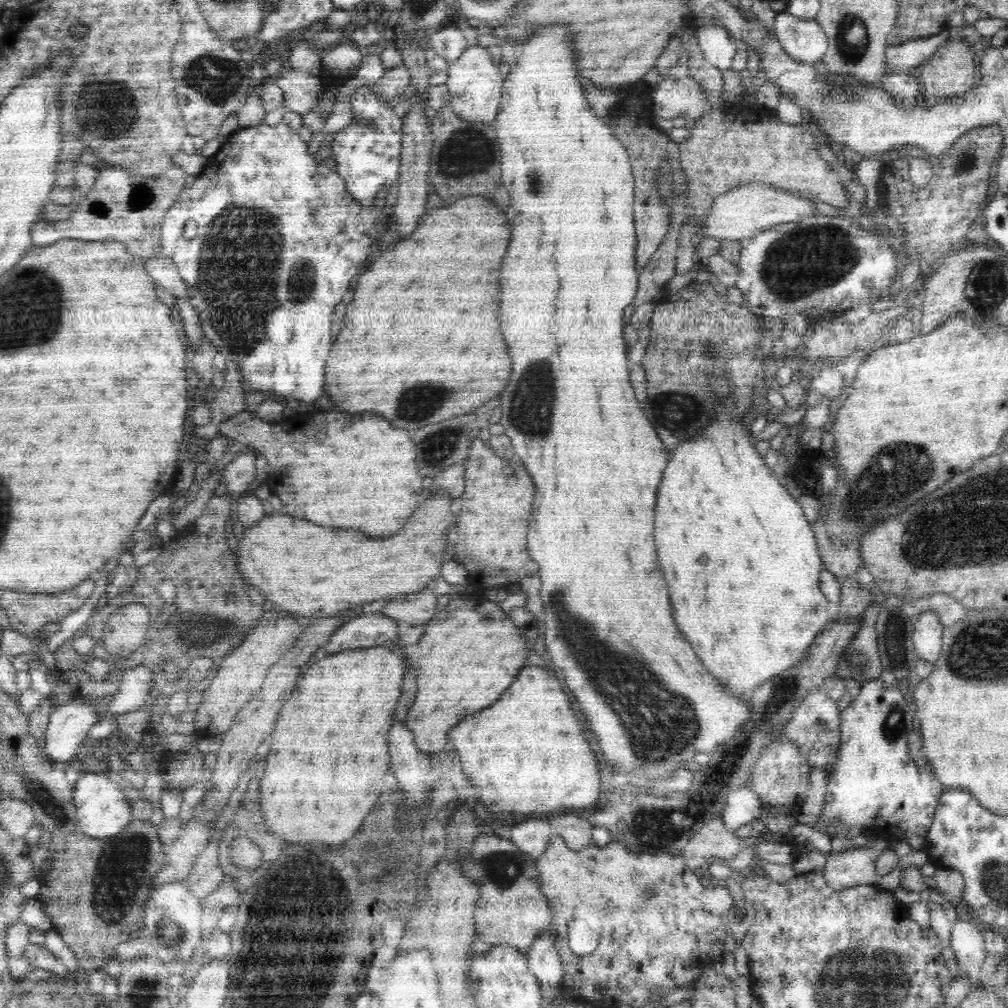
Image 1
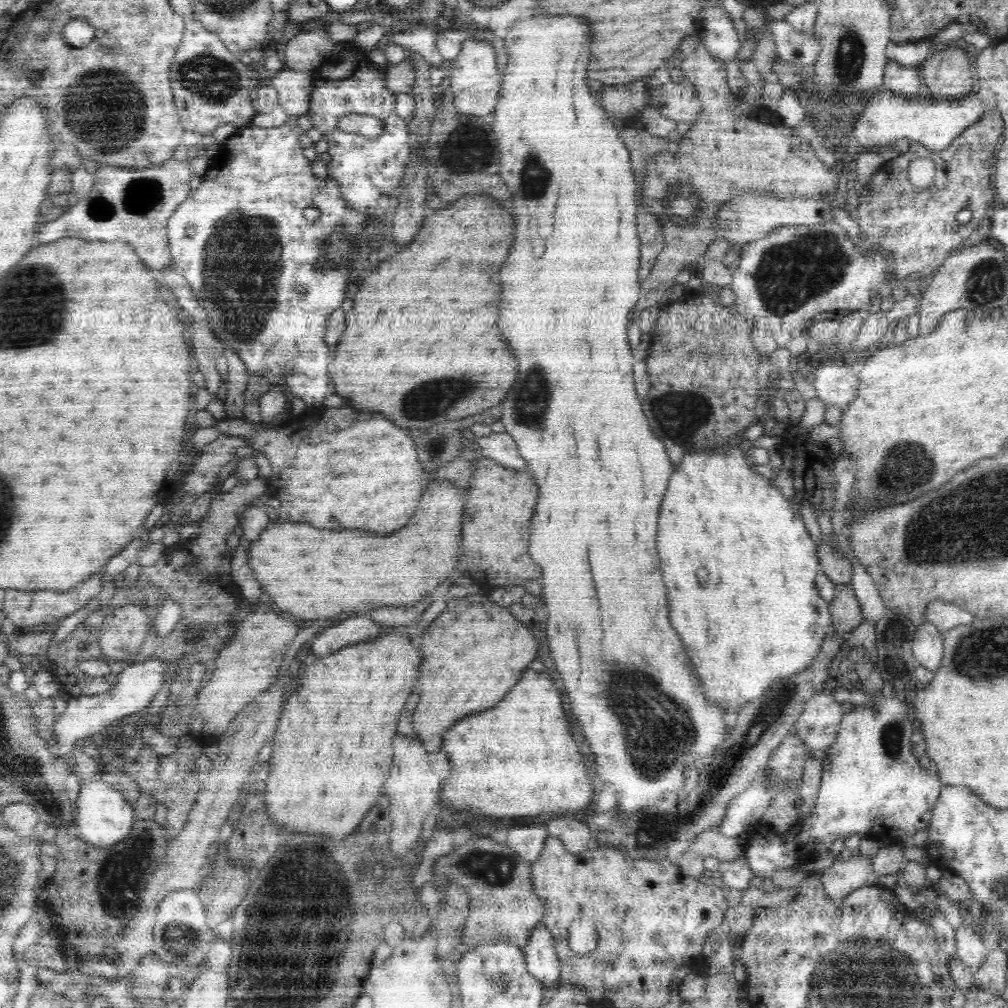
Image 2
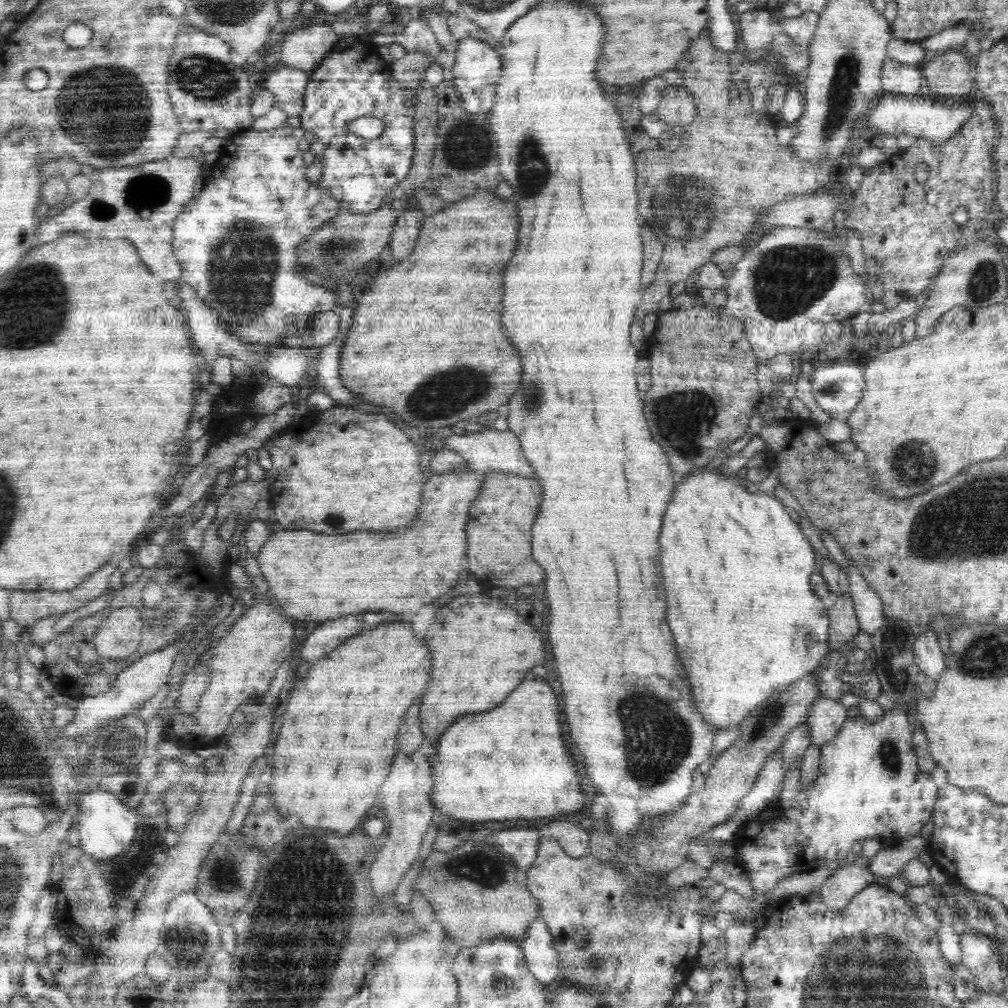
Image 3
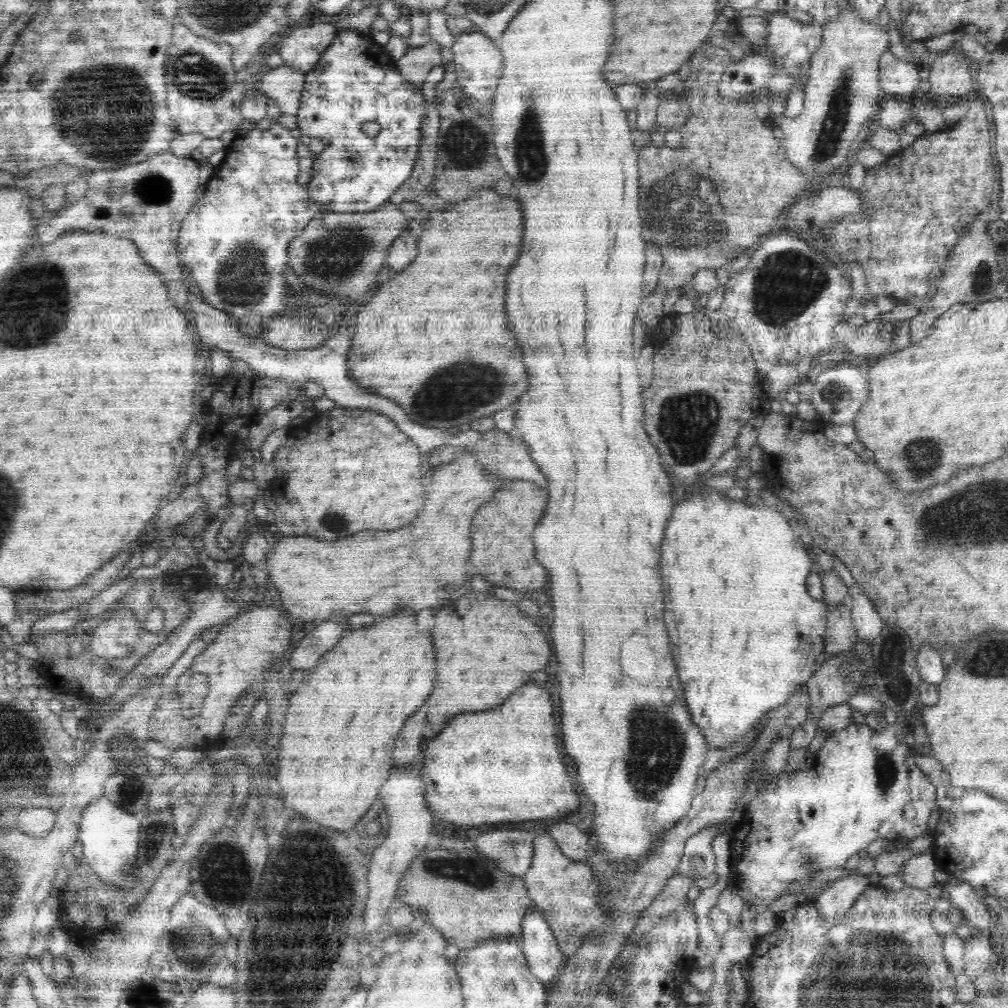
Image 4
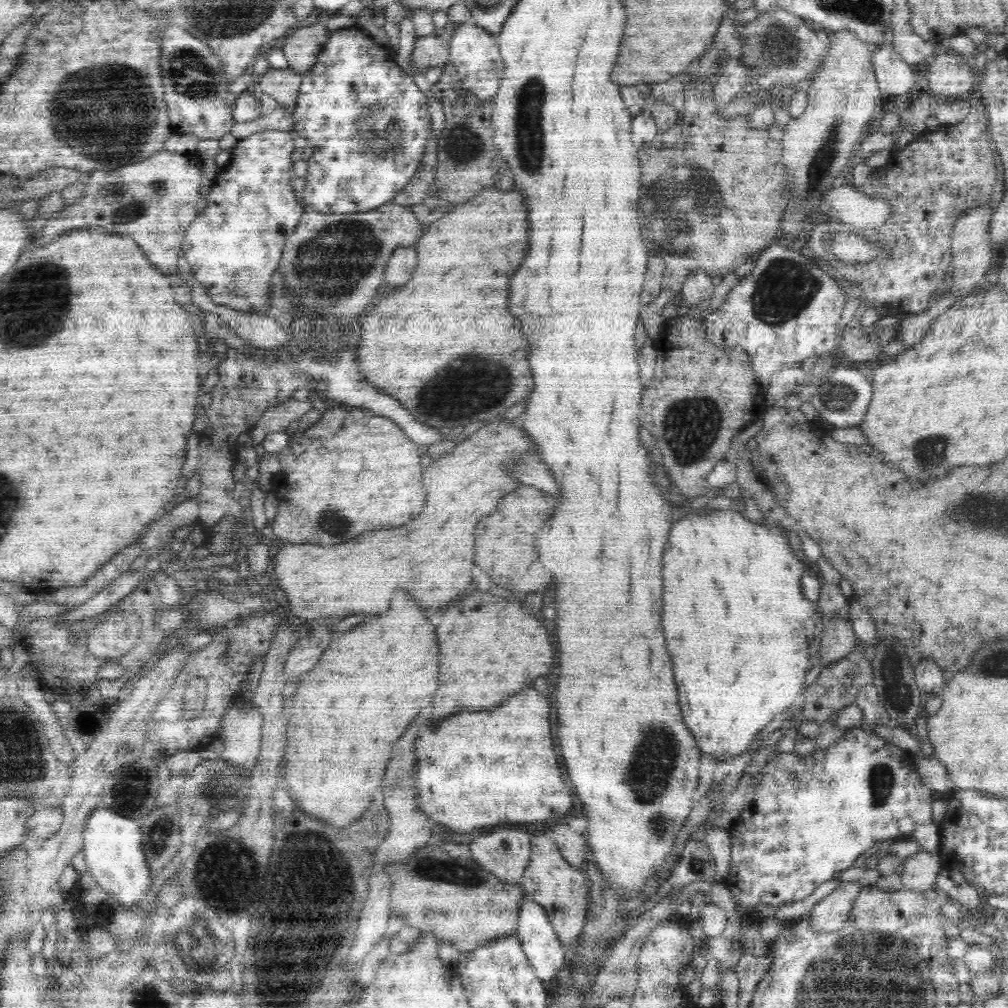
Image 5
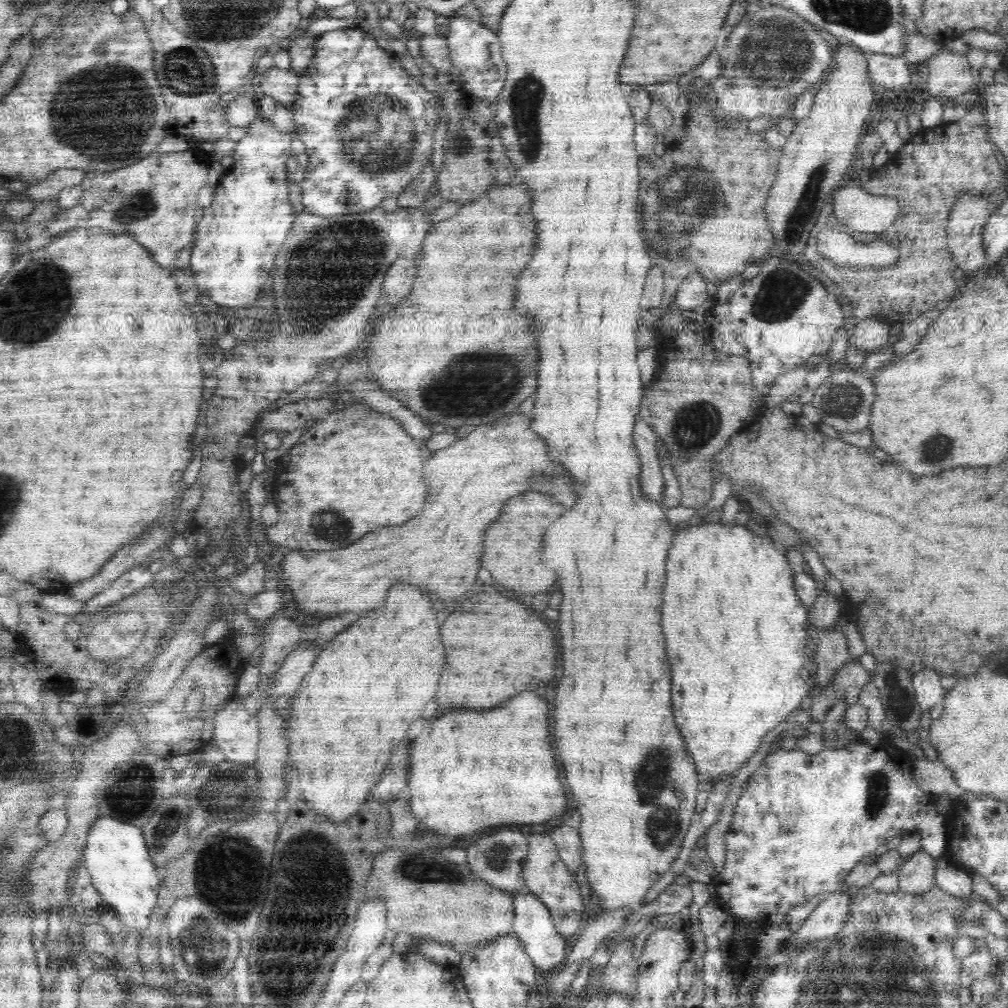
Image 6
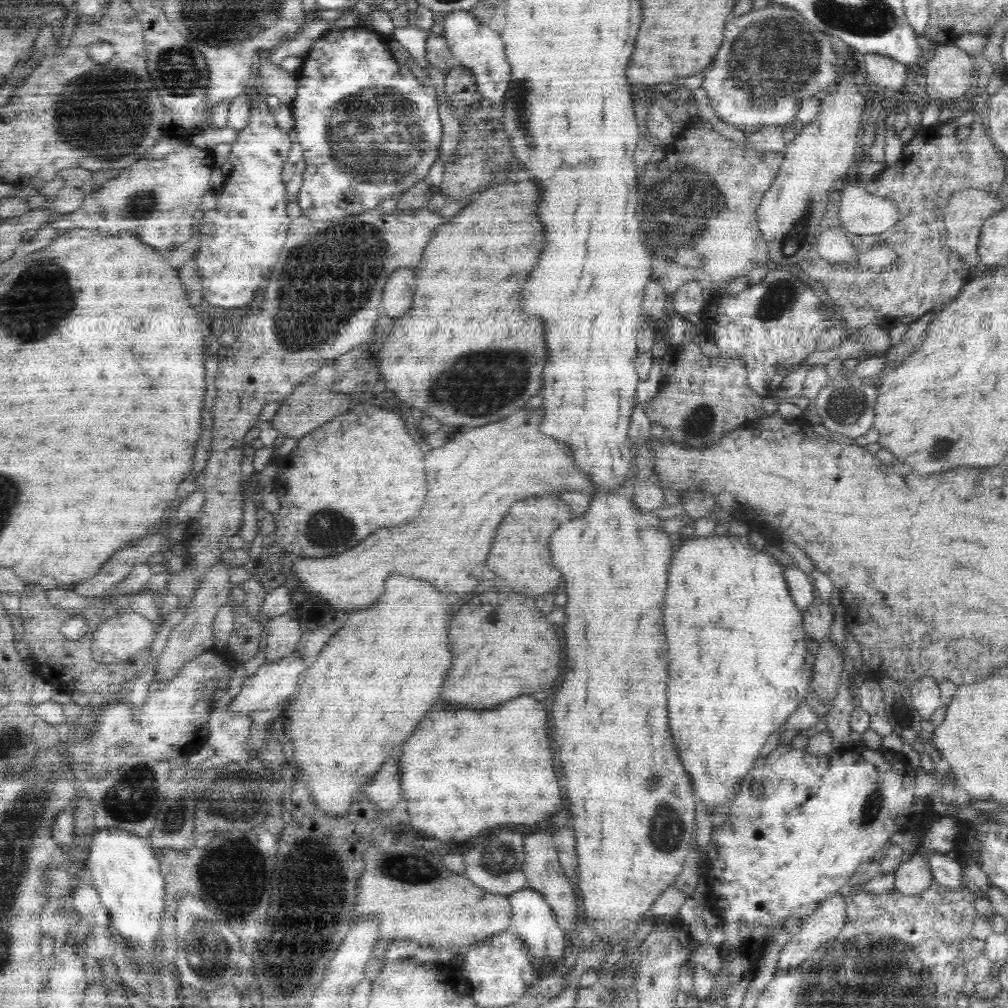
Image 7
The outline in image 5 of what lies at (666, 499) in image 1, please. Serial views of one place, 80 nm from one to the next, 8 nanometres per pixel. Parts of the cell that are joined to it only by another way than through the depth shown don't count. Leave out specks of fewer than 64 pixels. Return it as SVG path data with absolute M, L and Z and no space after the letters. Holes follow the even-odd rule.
M737 509L712 516L696 515L693 511L680 511L668 534L662 628L668 654L674 662L682 722L692 733L701 754L715 762L724 762L749 750L760 730L801 700L807 690L806 674L818 668L820 662L821 634L826 620L818 614L814 601L802 594L800 577L810 566L794 554L785 531L752 524Z

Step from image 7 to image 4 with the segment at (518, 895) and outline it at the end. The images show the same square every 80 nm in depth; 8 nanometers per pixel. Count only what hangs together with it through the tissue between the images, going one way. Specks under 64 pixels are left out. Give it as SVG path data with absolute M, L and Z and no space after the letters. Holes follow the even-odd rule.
M533 908L526 914L519 938L532 974L543 983L555 981L562 972L566 959L540 910Z

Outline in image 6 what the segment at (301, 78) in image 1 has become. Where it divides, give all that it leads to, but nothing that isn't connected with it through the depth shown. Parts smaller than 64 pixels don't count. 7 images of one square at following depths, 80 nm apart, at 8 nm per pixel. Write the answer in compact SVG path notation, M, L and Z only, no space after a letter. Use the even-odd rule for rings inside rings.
M272 67L264 72L260 83L263 95L273 96L279 104L292 108L296 100L300 75L289 70Z

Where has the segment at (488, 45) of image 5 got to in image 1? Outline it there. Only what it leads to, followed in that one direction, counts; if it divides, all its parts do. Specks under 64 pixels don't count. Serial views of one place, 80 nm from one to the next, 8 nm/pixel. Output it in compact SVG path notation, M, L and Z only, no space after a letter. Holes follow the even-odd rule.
M480 41L469 46L455 61L448 65L447 85L450 91L450 105L458 117L480 124L491 125L496 118L503 96L503 80L486 44Z

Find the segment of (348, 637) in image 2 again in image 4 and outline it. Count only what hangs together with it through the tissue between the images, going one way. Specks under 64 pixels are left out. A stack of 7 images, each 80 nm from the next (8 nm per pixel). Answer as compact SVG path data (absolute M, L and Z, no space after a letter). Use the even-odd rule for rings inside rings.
M319 622L296 646L286 662L287 672L307 670L316 666L322 655L332 650L346 630L346 622Z

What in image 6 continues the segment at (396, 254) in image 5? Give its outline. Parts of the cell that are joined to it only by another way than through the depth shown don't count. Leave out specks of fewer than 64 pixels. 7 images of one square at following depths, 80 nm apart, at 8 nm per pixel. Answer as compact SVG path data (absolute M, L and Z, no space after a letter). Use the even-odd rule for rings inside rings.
M398 258L387 270L384 294L392 308L400 306L404 302L404 298L408 298L408 294L412 292L412 284L414 284L414 276L416 276L416 268L412 262L414 260Z

